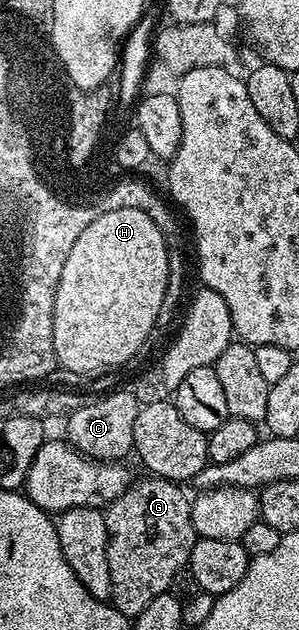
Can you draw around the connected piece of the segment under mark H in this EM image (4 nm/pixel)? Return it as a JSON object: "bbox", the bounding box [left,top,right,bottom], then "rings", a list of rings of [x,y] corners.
{"bbox":[53,209,170,376],"rings":[[[141,209],[101,214],[77,233],[61,270],[61,282],[57,282],[53,348],[60,369],[91,376],[133,359],[151,331],[156,331],[170,264],[162,230]]]}

